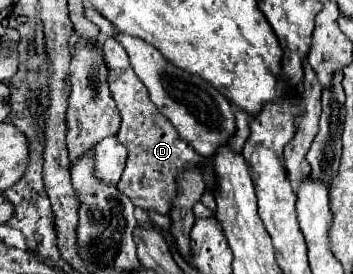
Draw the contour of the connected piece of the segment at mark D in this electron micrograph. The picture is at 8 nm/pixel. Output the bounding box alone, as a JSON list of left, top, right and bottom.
[104,37,204,215]

